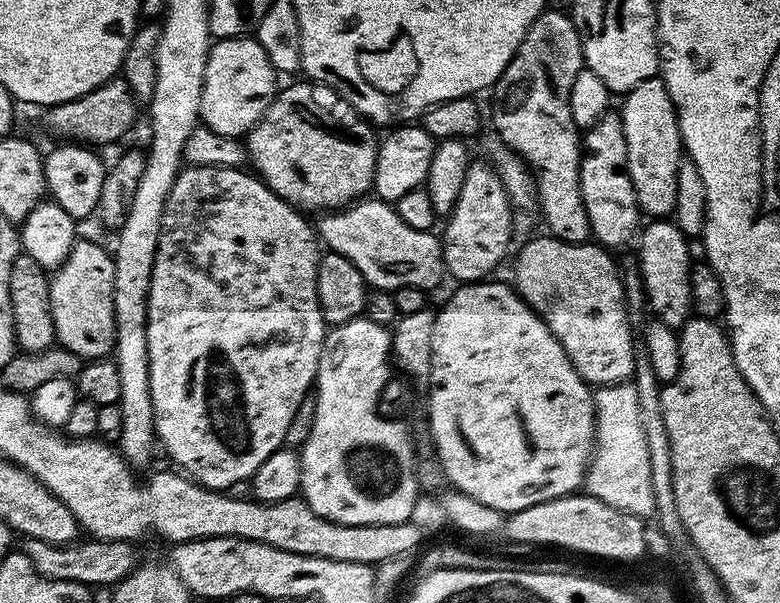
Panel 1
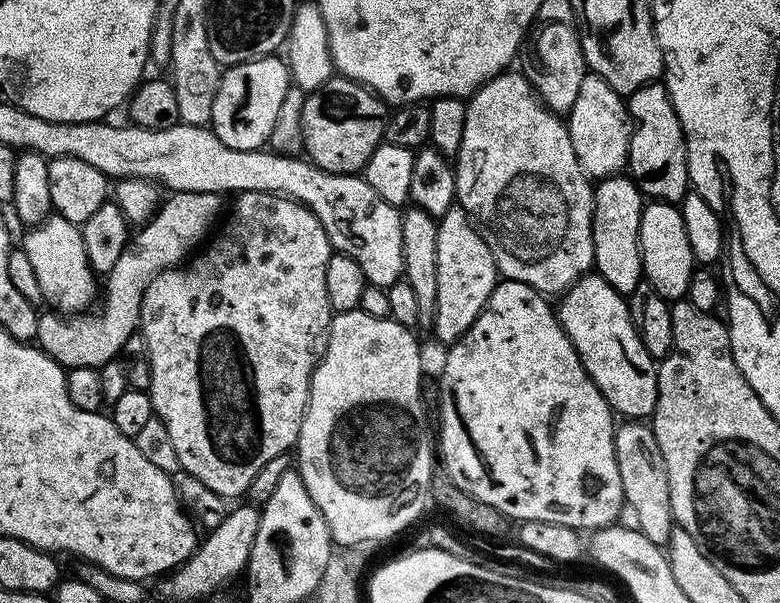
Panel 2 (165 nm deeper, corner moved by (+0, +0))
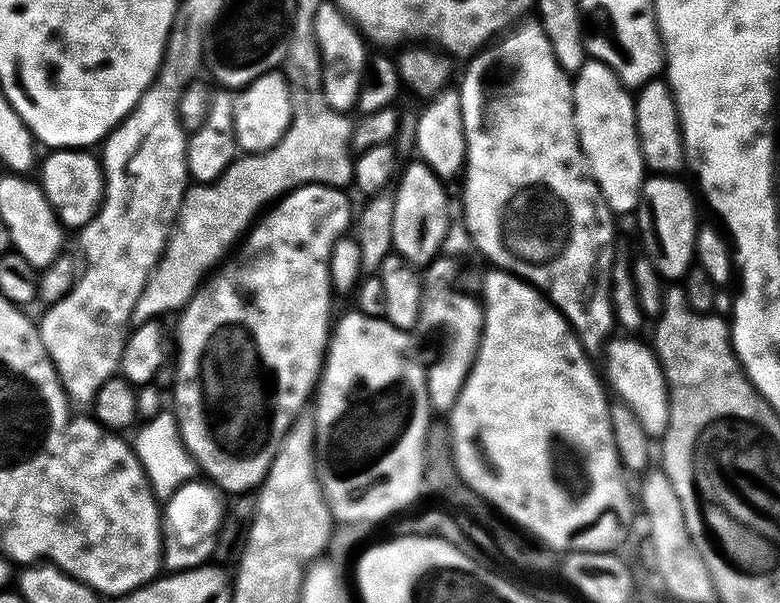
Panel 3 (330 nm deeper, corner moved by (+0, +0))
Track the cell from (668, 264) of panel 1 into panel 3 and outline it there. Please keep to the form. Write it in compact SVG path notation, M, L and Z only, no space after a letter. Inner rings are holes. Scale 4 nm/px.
M652 174L645 179L640 192L638 217L640 216L640 236L644 239L647 259L657 273L668 282L676 282L688 275L694 264L696 251L696 208L692 205L692 196L680 178Z

